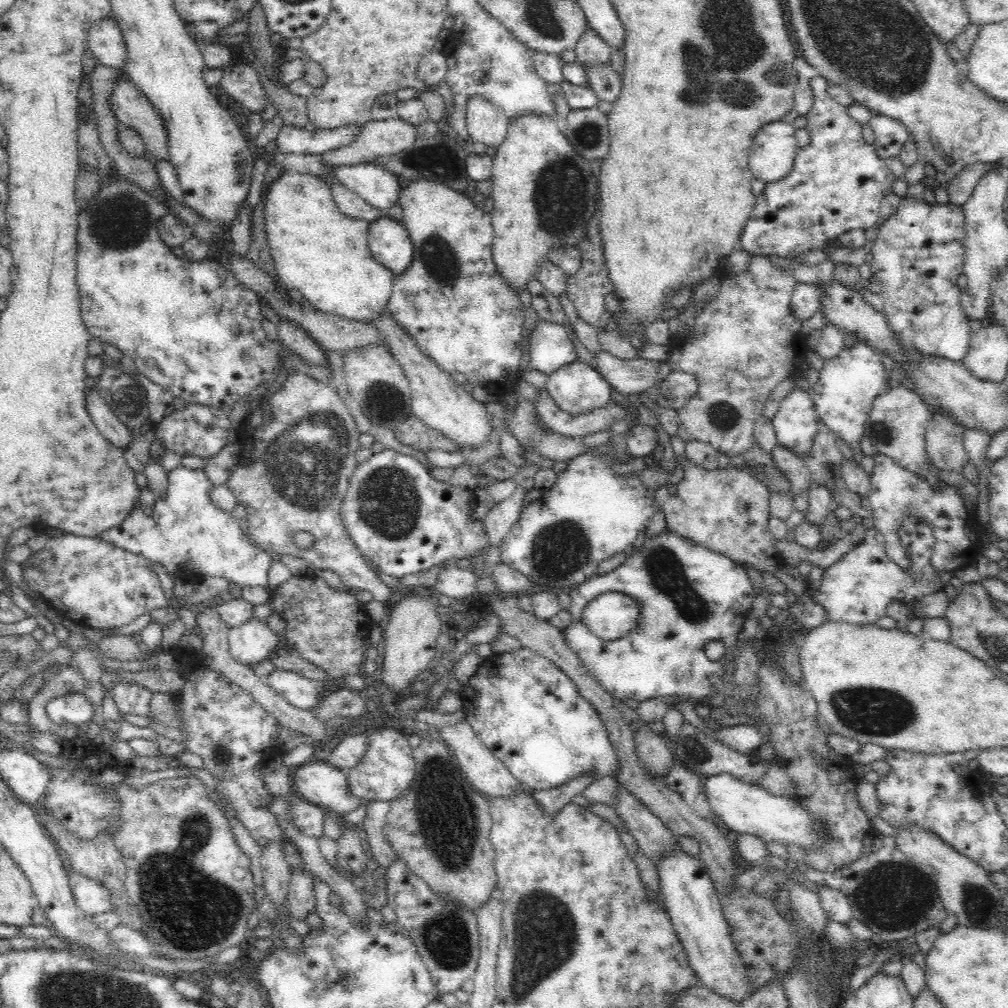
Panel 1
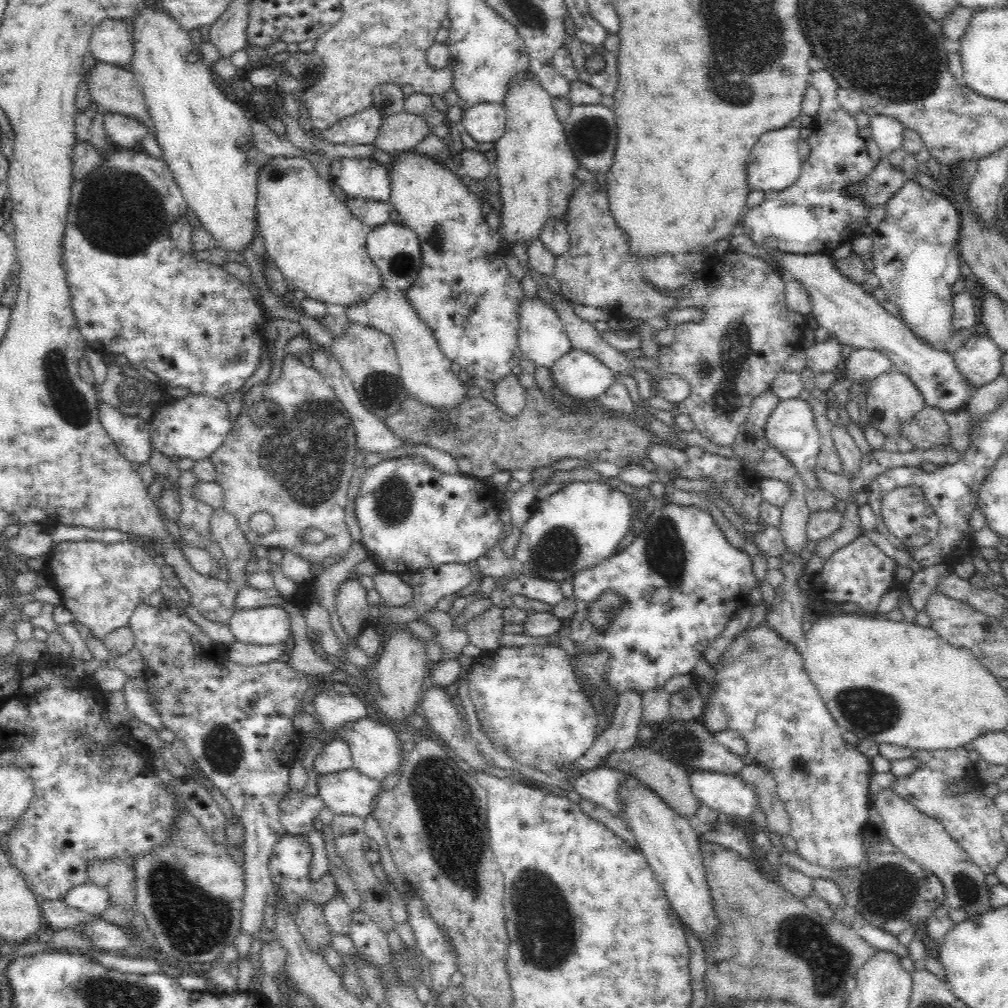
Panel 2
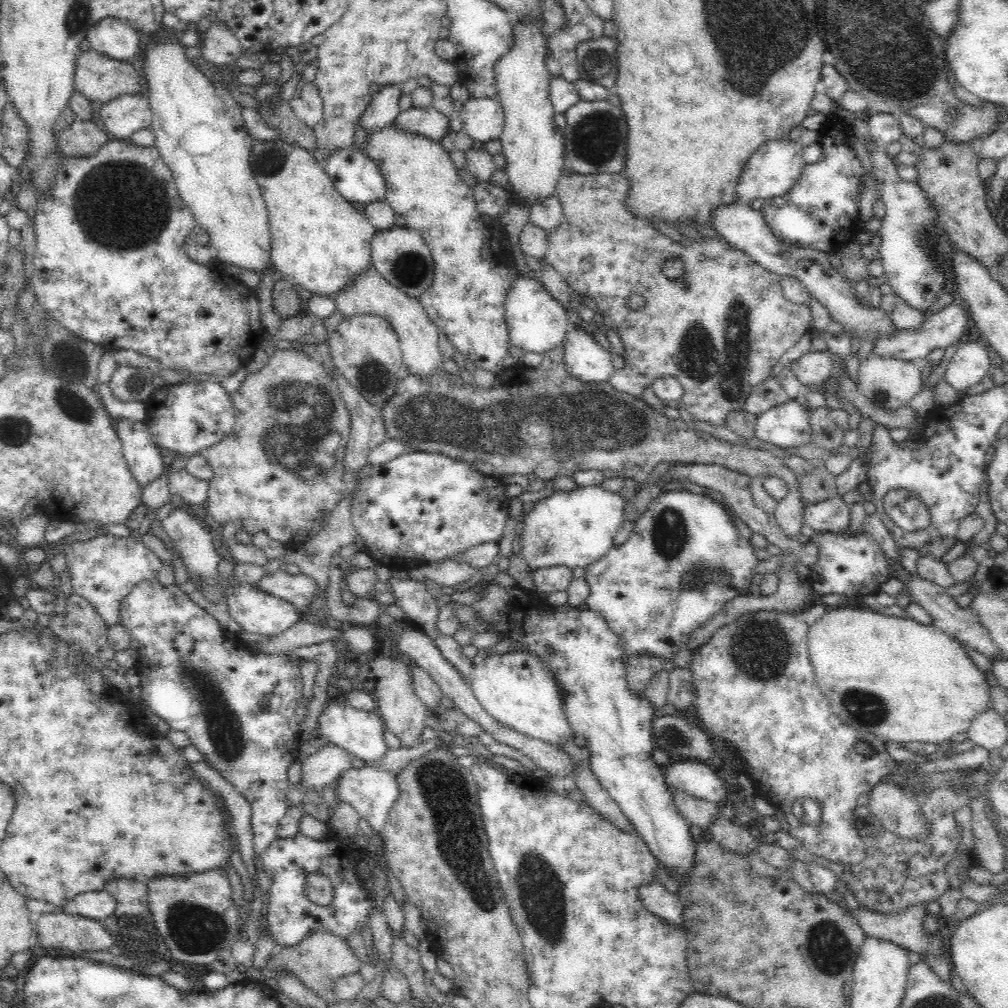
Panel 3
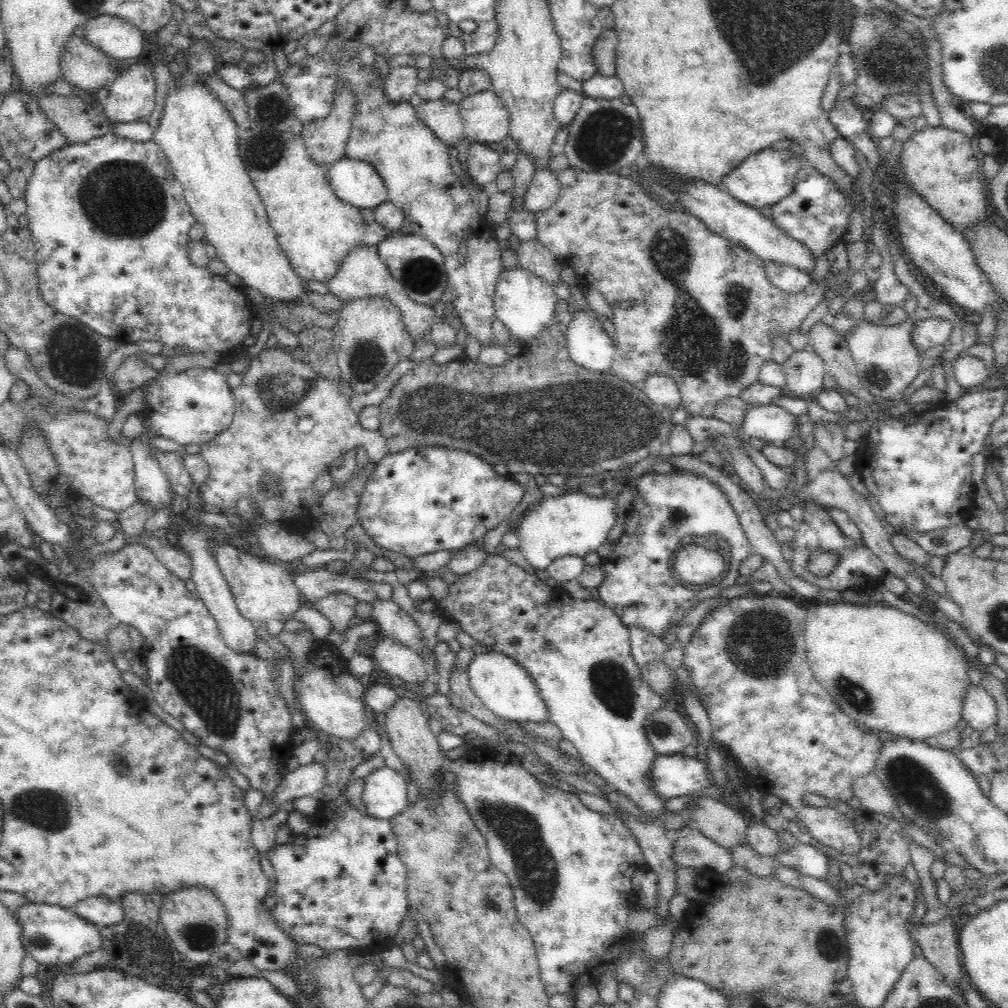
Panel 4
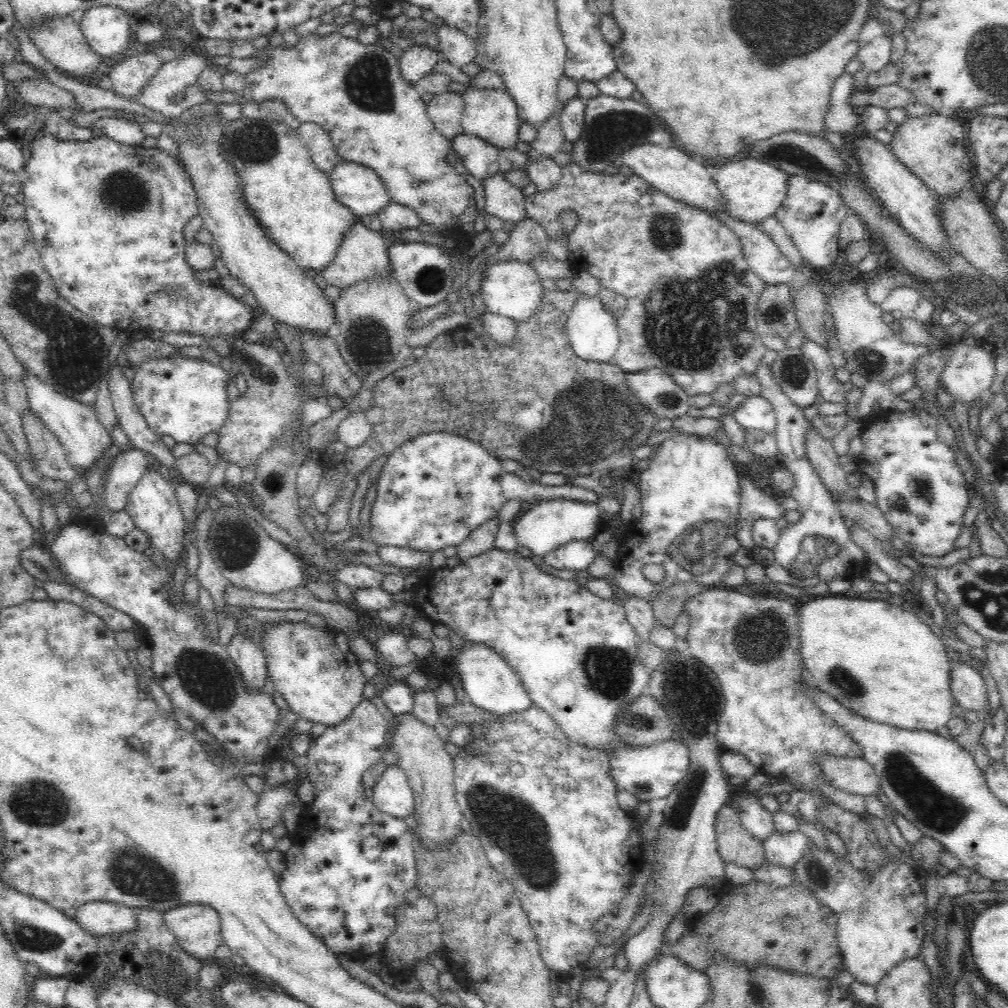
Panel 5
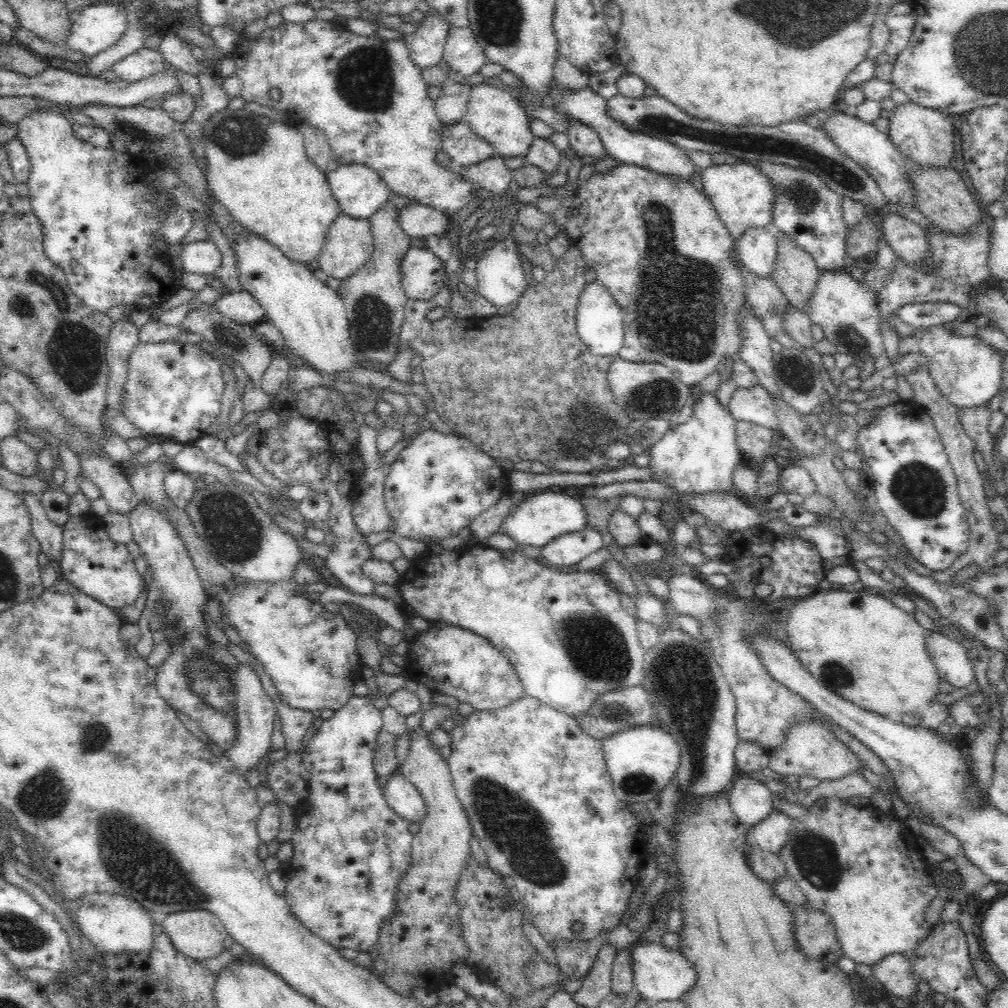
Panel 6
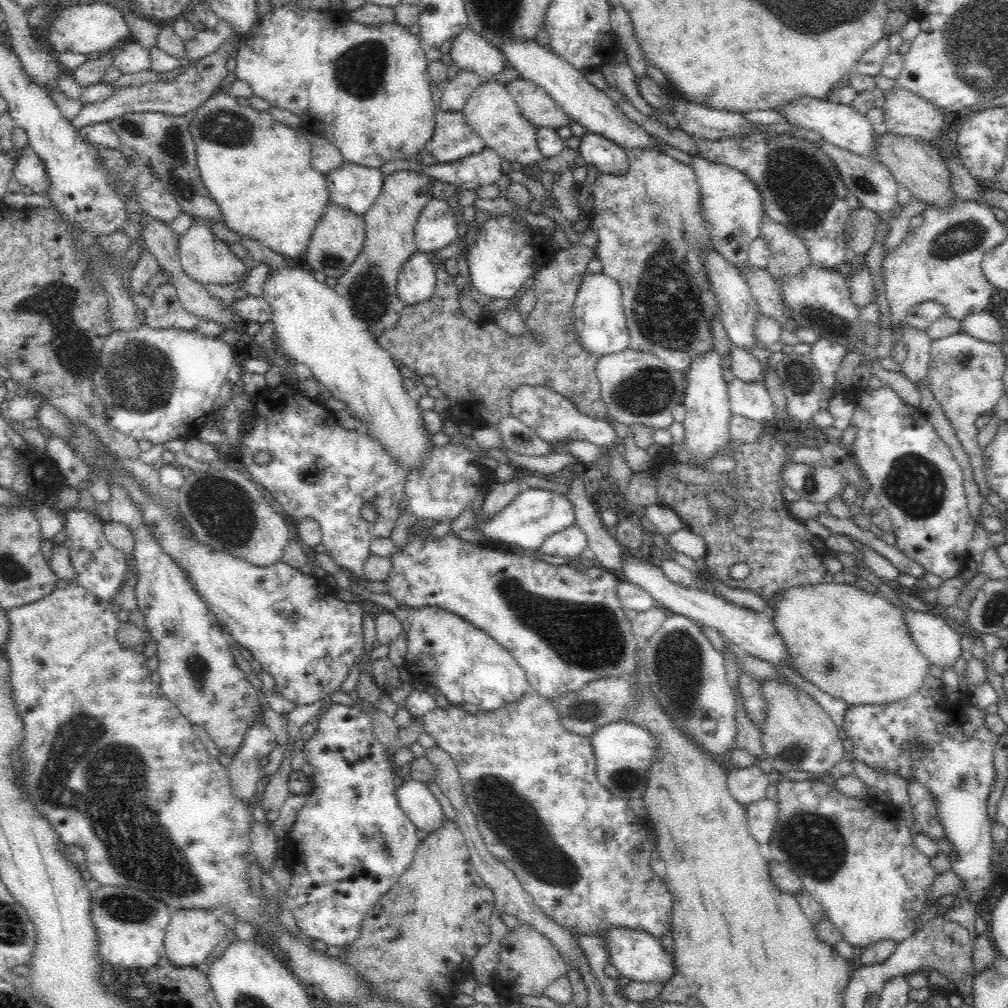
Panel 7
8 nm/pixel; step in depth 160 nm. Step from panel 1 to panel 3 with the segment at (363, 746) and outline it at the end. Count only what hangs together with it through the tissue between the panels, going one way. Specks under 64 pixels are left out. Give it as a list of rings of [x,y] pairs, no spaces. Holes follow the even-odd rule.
[[[321,742],[301,766],[300,788],[321,790],[328,787],[342,772],[350,768],[360,768],[364,761],[360,761],[335,745]]]

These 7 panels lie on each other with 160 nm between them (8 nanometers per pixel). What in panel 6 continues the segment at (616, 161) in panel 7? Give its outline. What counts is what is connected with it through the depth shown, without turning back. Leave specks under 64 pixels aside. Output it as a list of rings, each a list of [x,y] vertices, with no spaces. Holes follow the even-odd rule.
[[[567,119],[568,126],[565,134],[568,138],[568,144],[574,148],[580,157],[594,156],[594,158],[602,158],[607,155],[601,138],[596,131],[576,119]]]

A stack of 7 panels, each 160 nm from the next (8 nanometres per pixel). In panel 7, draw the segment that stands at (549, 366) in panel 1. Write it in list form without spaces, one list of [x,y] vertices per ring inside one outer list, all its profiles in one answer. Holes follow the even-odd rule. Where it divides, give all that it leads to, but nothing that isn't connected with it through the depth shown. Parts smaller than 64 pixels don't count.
[[[492,215],[480,227],[477,240],[468,251],[468,276],[482,294],[493,300],[512,299],[520,292],[526,278],[534,276],[555,254],[555,243],[551,241],[550,234],[540,228],[533,228],[528,223],[512,221],[506,215]]]

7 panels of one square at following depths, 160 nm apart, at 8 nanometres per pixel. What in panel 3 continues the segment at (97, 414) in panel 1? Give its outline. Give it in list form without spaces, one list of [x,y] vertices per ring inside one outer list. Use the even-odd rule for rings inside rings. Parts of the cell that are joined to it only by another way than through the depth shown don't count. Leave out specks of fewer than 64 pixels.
[[[121,418],[116,422],[116,434],[122,443],[122,452],[130,473],[134,479],[142,486],[152,483],[153,480],[159,478],[165,472],[165,464],[162,461],[162,454],[154,442],[153,436],[149,431],[148,425],[145,421],[132,422],[128,419]]]

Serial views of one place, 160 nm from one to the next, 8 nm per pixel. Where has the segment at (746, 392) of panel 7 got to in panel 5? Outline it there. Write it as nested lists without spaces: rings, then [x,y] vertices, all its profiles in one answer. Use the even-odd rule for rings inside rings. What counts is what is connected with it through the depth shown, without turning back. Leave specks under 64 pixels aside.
[[[760,395],[749,396],[733,413],[740,428],[746,432],[751,430],[775,434],[777,418],[774,407]]]

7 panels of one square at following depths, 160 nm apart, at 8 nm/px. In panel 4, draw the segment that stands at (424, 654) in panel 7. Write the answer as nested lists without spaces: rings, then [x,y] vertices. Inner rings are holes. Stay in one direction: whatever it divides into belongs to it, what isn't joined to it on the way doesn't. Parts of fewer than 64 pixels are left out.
[[[496,651],[475,653],[472,663],[467,667],[472,690],[492,714],[520,724],[551,721],[547,704],[540,696],[536,683],[529,672],[511,656]]]

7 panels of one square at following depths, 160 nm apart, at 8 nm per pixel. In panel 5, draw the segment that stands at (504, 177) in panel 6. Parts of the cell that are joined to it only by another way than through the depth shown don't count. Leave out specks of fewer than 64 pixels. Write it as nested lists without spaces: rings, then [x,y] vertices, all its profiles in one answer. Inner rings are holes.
[[[501,171],[483,182],[485,208],[489,214],[498,216],[504,223],[519,225],[528,216],[525,211],[525,197],[518,187],[504,179]]]

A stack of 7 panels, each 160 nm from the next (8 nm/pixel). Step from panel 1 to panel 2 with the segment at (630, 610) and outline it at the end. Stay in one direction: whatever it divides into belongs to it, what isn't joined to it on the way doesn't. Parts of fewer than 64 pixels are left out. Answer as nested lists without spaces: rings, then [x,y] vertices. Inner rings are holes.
[[[605,590],[605,592],[589,605],[586,617],[592,623],[594,629],[607,631],[613,623],[613,618],[617,612],[622,612],[626,606],[626,601],[614,593],[614,590]]]

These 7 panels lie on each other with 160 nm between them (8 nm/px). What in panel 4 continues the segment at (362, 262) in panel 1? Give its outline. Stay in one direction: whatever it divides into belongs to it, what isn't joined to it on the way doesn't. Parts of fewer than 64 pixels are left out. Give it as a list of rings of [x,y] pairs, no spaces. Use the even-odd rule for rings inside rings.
[[[254,126],[244,135],[240,134],[239,151],[245,162],[248,174],[257,188],[267,210],[269,223],[277,234],[282,251],[289,259],[294,273],[304,281],[315,280],[326,283],[339,271],[344,258],[360,245],[377,245],[392,231],[386,230],[375,220],[368,222],[359,208],[340,200],[327,179],[326,168],[316,164],[308,154],[304,139],[290,132],[273,130],[270,126]]]

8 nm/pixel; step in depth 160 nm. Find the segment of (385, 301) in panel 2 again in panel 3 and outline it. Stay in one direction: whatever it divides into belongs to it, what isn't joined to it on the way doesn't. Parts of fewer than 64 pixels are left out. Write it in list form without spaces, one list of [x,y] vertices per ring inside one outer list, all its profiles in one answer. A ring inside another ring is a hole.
[[[374,267],[359,274],[344,290],[335,294],[335,307],[344,319],[356,315],[384,317],[398,335],[404,366],[402,370],[405,370],[403,375],[431,377],[442,370],[443,356],[438,347],[439,330],[436,325],[426,316],[418,298],[392,286]]]

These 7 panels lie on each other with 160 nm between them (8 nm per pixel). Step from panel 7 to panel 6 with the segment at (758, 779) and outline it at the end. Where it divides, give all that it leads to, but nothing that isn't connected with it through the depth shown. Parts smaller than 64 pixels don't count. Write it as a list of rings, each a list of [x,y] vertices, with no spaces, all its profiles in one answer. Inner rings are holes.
[[[739,774],[734,778],[726,795],[734,814],[747,832],[774,811],[773,794],[768,787],[748,775]]]

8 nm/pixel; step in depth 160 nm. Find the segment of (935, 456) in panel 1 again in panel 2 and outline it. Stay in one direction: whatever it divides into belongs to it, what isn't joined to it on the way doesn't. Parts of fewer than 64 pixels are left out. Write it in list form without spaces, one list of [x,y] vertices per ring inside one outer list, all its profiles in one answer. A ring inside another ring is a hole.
[[[924,405],[924,408],[909,423],[904,423],[901,426],[899,432],[912,442],[916,449],[935,449],[937,446],[950,445],[950,429],[944,420],[944,411],[930,405]]]

